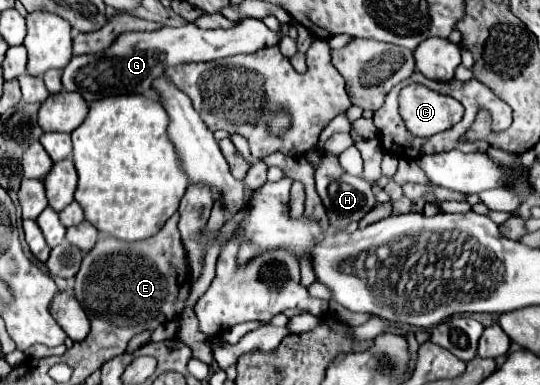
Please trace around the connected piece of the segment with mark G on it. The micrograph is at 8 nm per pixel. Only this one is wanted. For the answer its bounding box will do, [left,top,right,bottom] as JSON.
[63,19,277,103]

